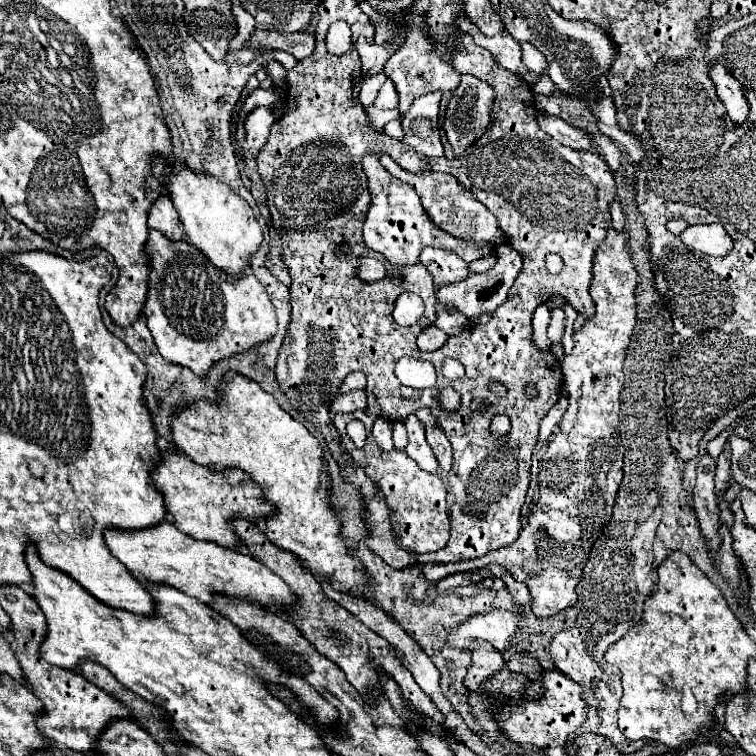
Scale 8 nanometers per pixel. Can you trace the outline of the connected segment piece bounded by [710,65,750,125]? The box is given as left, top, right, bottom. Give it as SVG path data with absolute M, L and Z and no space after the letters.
M714 65L710 69L710 77L716 83L718 97L724 103L724 107L728 111L728 117L732 119L732 123L742 125L746 121L746 117L748 117L750 107L748 107L746 97L742 95L740 83L726 69L722 69L722 65Z

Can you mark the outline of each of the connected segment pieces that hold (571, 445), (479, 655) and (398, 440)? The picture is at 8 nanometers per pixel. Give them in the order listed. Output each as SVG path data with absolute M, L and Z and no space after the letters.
M608 229L606 241L596 249L596 255L594 255L594 289L590 289L590 295L594 299L596 313L590 319L586 319L578 331L574 331L572 335L574 351L570 357L562 359L562 373L566 377L566 391L570 397L568 401L570 405L560 423L560 433L566 439L566 449L554 449L554 453L546 451L540 457L540 463L538 463L540 499L530 505L528 515L522 519L520 537L512 545L490 551L484 557L478 557L472 561L458 561L458 563L446 563L446 565L422 565L422 573L426 581L430 583L438 581L436 587L440 591L448 591L460 585L480 583L486 575L474 569L482 569L486 565L496 563L496 565L502 565L506 571L510 571L516 581L522 581L528 585L530 595L532 595L532 613L536 617L550 617L566 607L576 605L576 599L578 599L576 587L578 587L578 581L582 579L584 565L586 561L590 561L590 553L594 551L594 537L598 537L598 533L602 533L602 525L610 521L608 501L592 499L592 495L616 495L614 493L616 483L620 485L624 477L622 473L624 447L622 447L620 431L618 431L618 409L620 409L620 391L624 385L622 363L624 363L626 349L630 345L632 329L636 323L636 297L634 297L636 285L638 285L638 273L630 255L628 233Z
M476 645L476 649L472 649L470 655L472 655L472 663L468 667L466 681L464 681L466 689L470 691L480 691L480 683L484 679L492 677L502 667L506 667L500 651L492 649L490 645Z
M399 421L393 422L392 429L394 429L394 447L399 450L404 450L408 443L405 424Z

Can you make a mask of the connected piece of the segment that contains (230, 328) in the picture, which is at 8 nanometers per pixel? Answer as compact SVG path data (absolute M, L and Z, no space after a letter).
M150 229L148 233L146 253L150 257L150 275L144 315L154 343L166 361L188 367L198 377L204 377L214 361L252 349L276 333L274 305L270 303L270 297L262 283L248 269L246 273L242 273L242 277L230 277L228 273L222 273L222 269L210 265L208 257L200 249L194 249L194 245L190 245L188 241L170 241L170 237L154 229Z

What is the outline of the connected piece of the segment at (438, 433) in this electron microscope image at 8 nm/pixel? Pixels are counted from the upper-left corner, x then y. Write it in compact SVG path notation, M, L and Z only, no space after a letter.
M438 425L426 427L426 439L428 439L428 445L432 447L440 467L444 471L450 471L450 467L452 467L452 445L446 439L446 435L442 433L442 429Z

